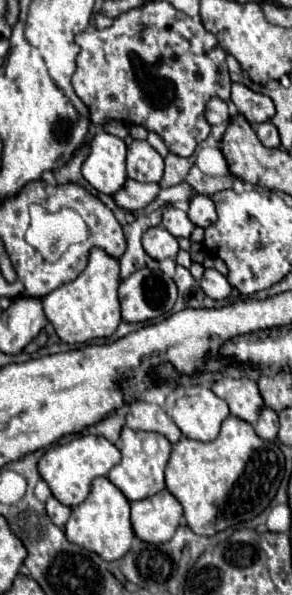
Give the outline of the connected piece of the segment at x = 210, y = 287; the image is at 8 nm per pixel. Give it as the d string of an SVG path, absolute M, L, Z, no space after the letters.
M206 268L204 270L204 276L202 276L202 290L214 298L214 300L224 300L230 296L230 284L226 280L226 276L222 276L218 270L214 268Z

